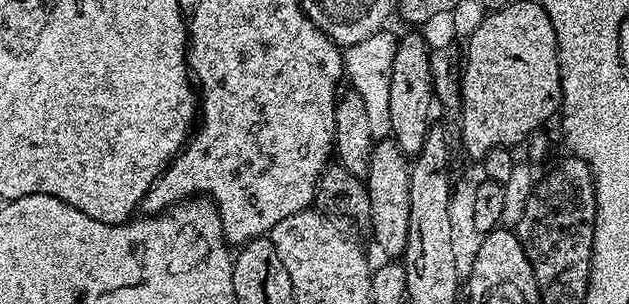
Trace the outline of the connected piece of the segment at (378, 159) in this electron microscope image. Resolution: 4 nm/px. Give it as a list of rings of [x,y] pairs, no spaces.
[[[385,139],[377,140],[373,144],[371,161],[368,163],[368,173],[365,179],[367,196],[370,197],[370,223],[369,232],[372,231],[372,237],[377,247],[386,254],[387,258],[398,259],[403,256],[406,247],[406,241],[409,240],[410,225],[410,191],[409,191],[409,173],[410,163],[407,156],[401,153],[401,149],[395,143],[395,140]]]

